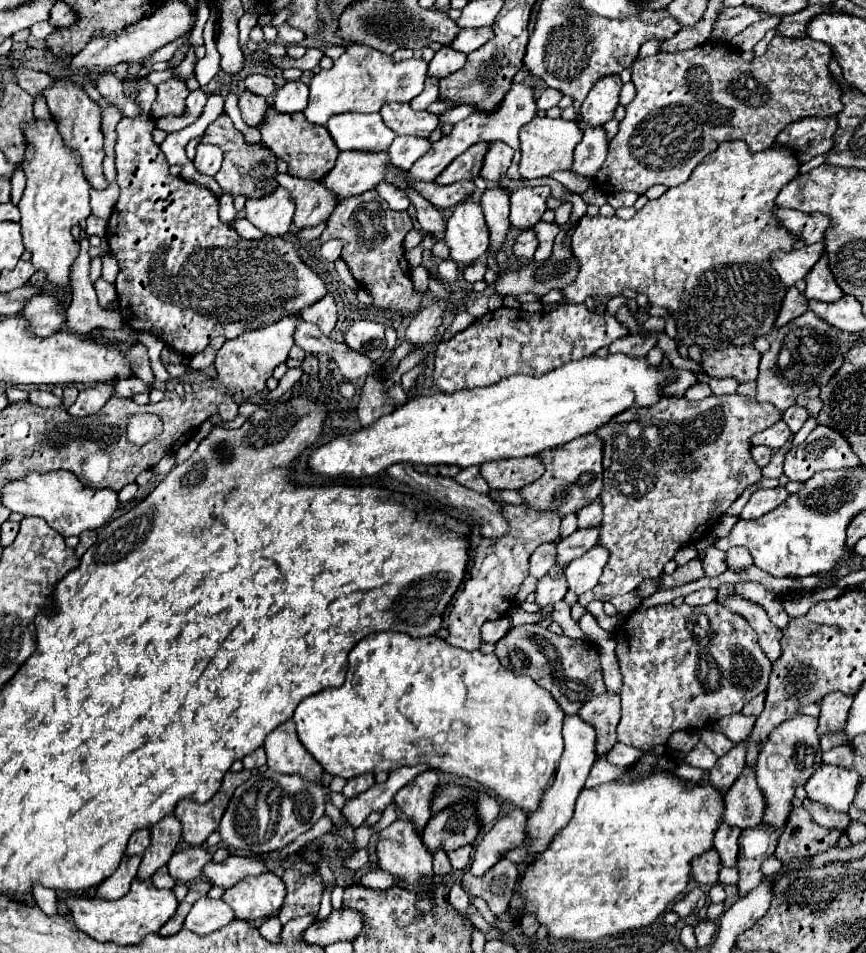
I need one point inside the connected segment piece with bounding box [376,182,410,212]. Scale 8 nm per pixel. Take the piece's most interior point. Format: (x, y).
(395, 197)

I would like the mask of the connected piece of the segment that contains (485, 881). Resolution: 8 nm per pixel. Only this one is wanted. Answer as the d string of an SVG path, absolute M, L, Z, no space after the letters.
M502 858L494 868L490 868L480 878L466 872L462 878L462 886L468 894L484 898L492 914L500 916L508 910L508 904L514 892L514 878L518 878L516 864L510 862L508 858Z

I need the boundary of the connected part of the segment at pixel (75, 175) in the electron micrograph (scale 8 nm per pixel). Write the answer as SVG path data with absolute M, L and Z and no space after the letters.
M34 120L32 124L22 126L26 152L22 160L22 170L26 176L26 188L22 200L18 202L18 210L22 214L22 238L26 250L32 254L30 262L48 274L48 282L56 288L70 288L70 264L78 256L80 244L72 238L70 228L90 216L88 190L90 184L84 180L84 172L80 172L80 160L76 160L76 152L68 152L56 122L50 120Z

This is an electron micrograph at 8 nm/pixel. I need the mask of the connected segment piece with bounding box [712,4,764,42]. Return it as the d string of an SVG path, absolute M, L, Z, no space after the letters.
M736 6L736 8L724 8L724 12L720 12L714 30L712 30L712 40L724 40L730 42L732 36L736 36L738 32L742 32L746 26L764 20L764 16L760 16L760 12L756 12L756 8L752 6Z

